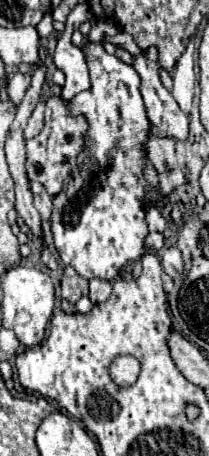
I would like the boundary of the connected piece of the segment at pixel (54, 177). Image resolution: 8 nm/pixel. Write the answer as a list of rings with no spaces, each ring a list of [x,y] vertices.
[[[48,97],[46,99],[46,121],[42,131],[26,141],[26,169],[30,181],[40,181],[50,195],[58,195],[64,187],[64,181],[76,167],[76,157],[84,149],[84,135],[88,131],[88,123],[84,115],[68,115],[68,101],[62,97]]]

